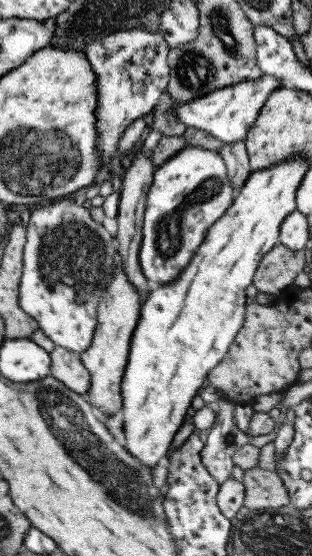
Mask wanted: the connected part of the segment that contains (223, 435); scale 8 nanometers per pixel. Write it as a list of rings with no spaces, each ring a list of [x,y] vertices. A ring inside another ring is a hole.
[[[220,399],[216,423],[203,434],[205,440],[202,451],[202,463],[209,469],[208,473],[219,484],[232,477],[235,463],[233,455],[239,447],[248,444],[250,436],[238,429],[234,421],[235,405],[228,399]]]

